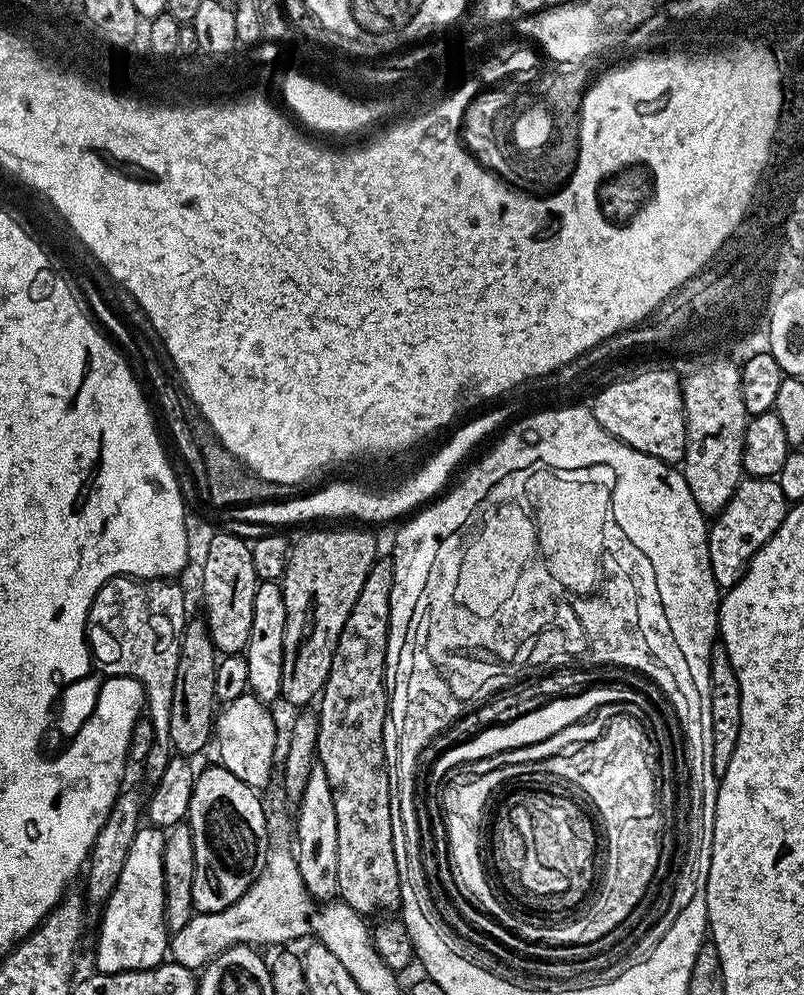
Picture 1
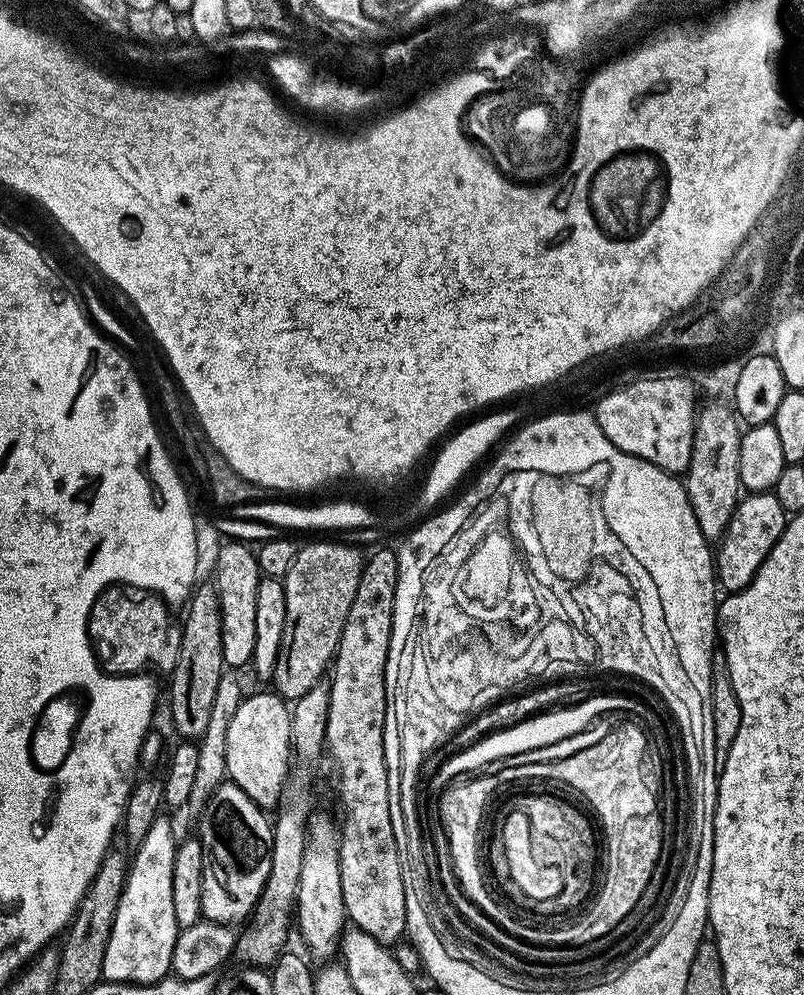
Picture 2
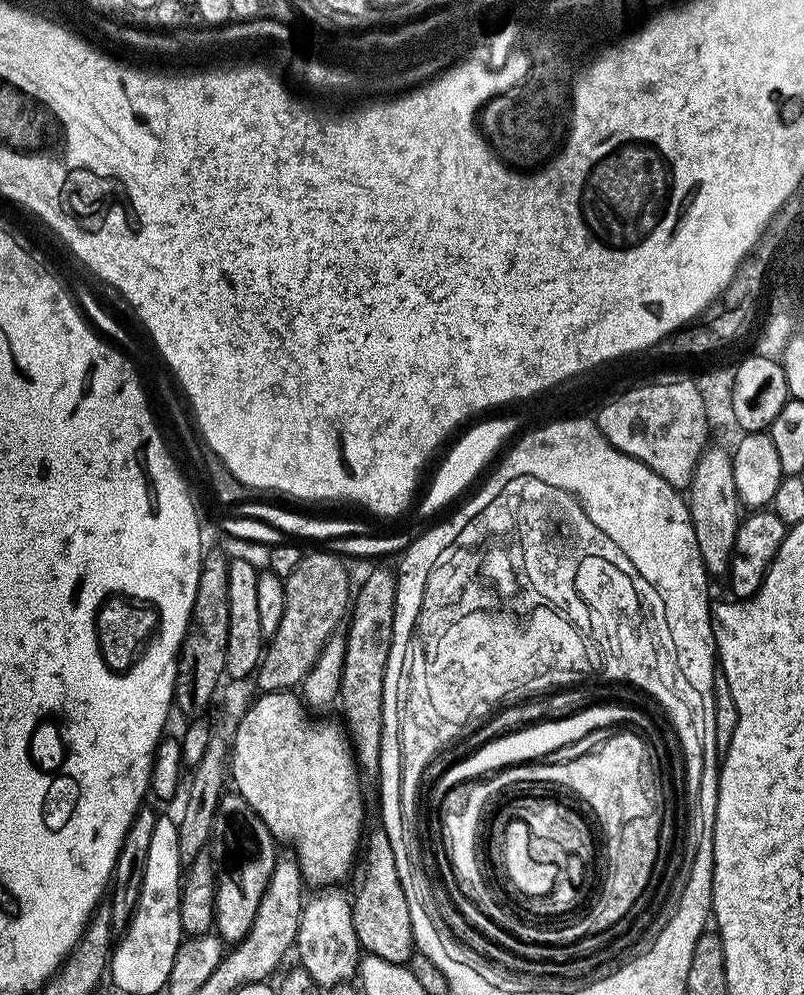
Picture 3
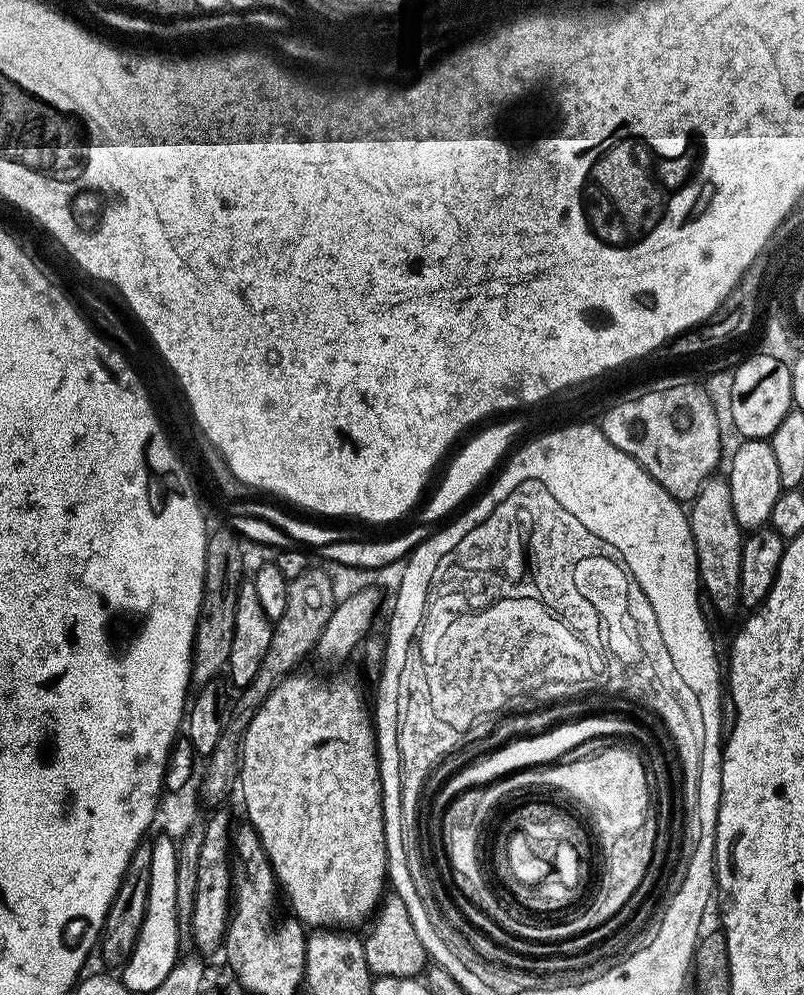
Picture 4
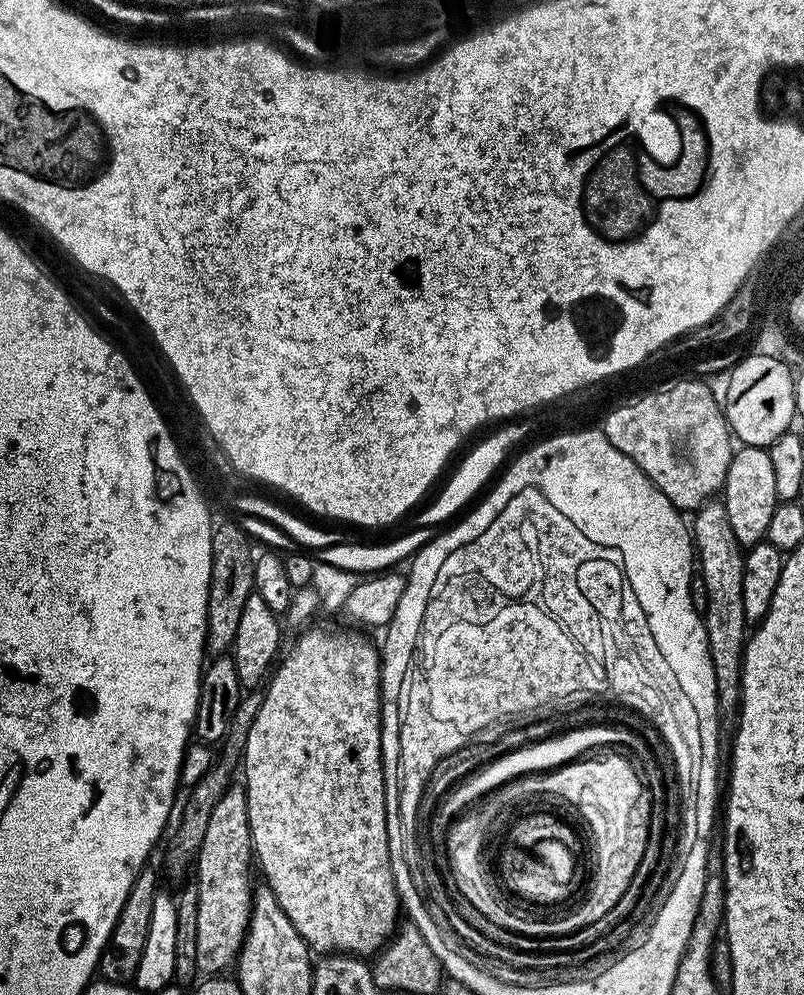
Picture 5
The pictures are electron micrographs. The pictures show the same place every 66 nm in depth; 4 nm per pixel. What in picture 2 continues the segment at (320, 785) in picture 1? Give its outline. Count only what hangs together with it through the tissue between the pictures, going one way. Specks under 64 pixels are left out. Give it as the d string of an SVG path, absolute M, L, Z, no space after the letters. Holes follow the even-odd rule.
M319 812L308 817L308 841L302 854L294 924L297 929L300 927L300 936L305 946L320 962L328 962L339 953L340 937L346 928L346 913L342 902L338 830L334 820L332 822L326 813Z

